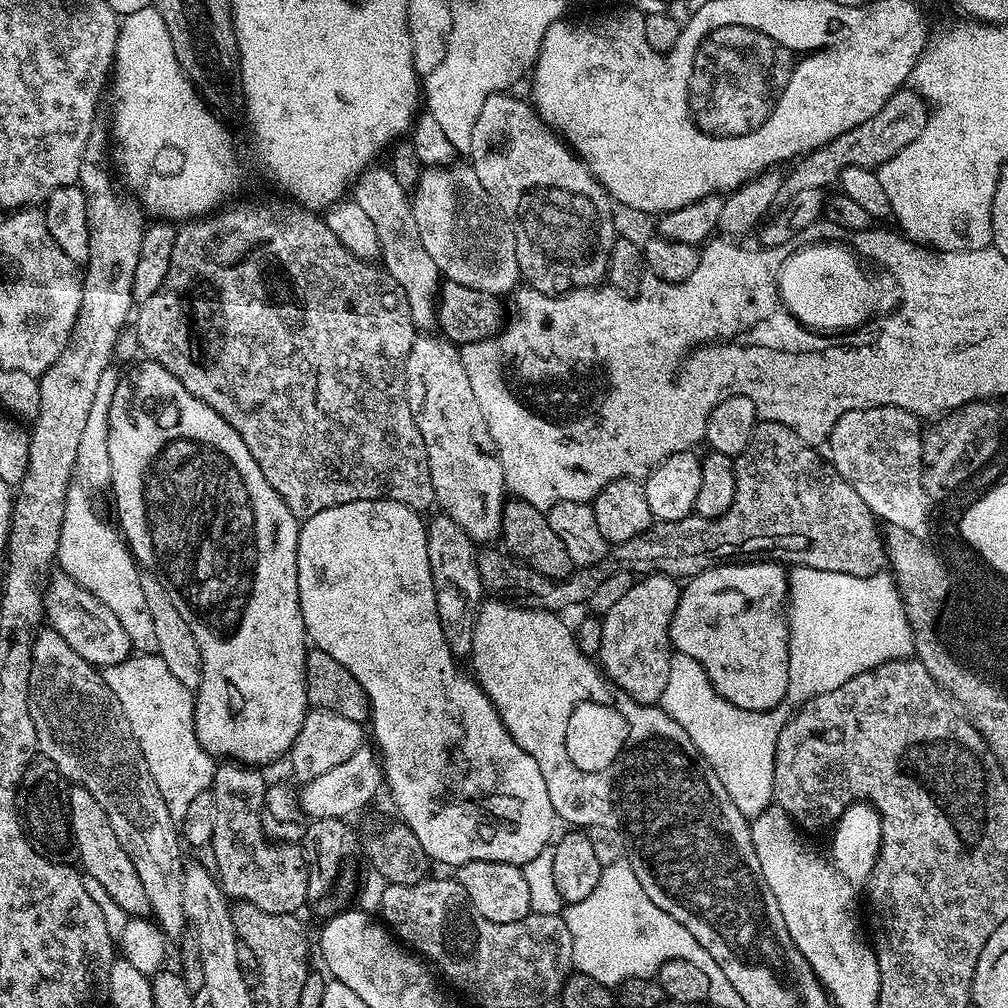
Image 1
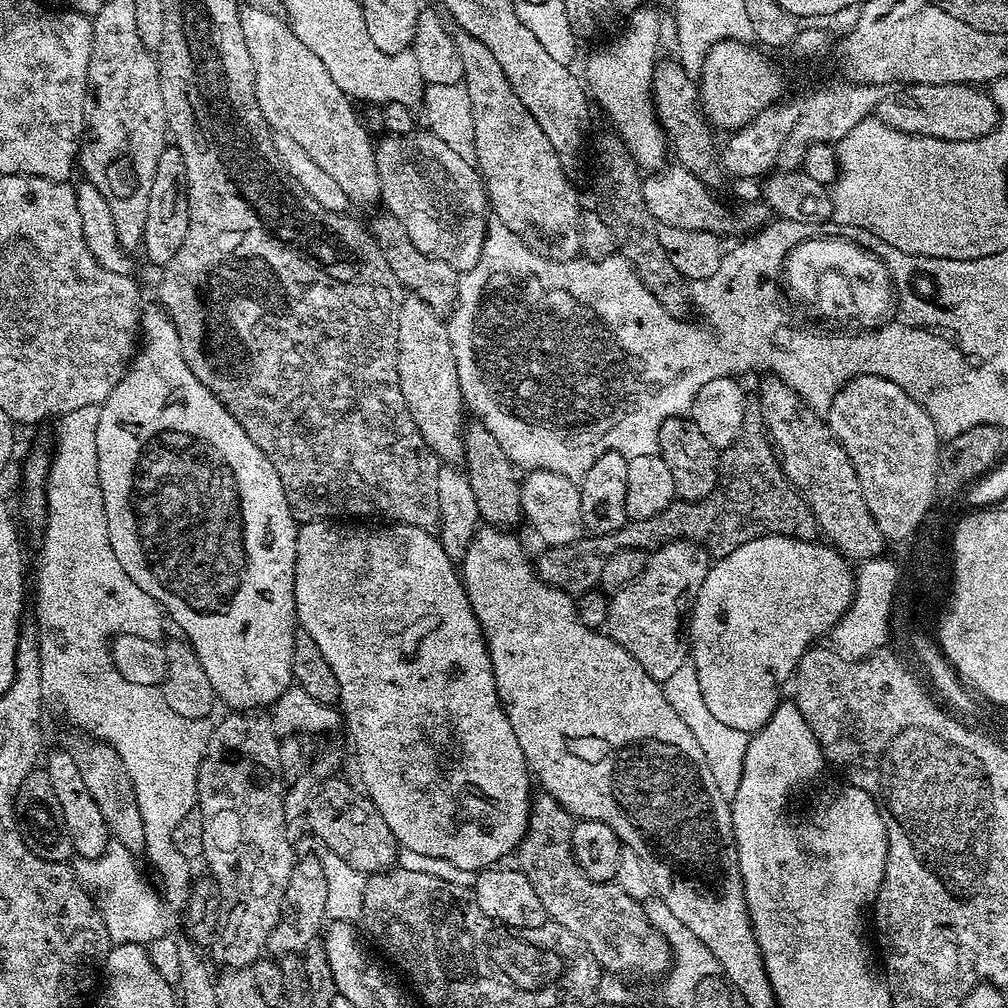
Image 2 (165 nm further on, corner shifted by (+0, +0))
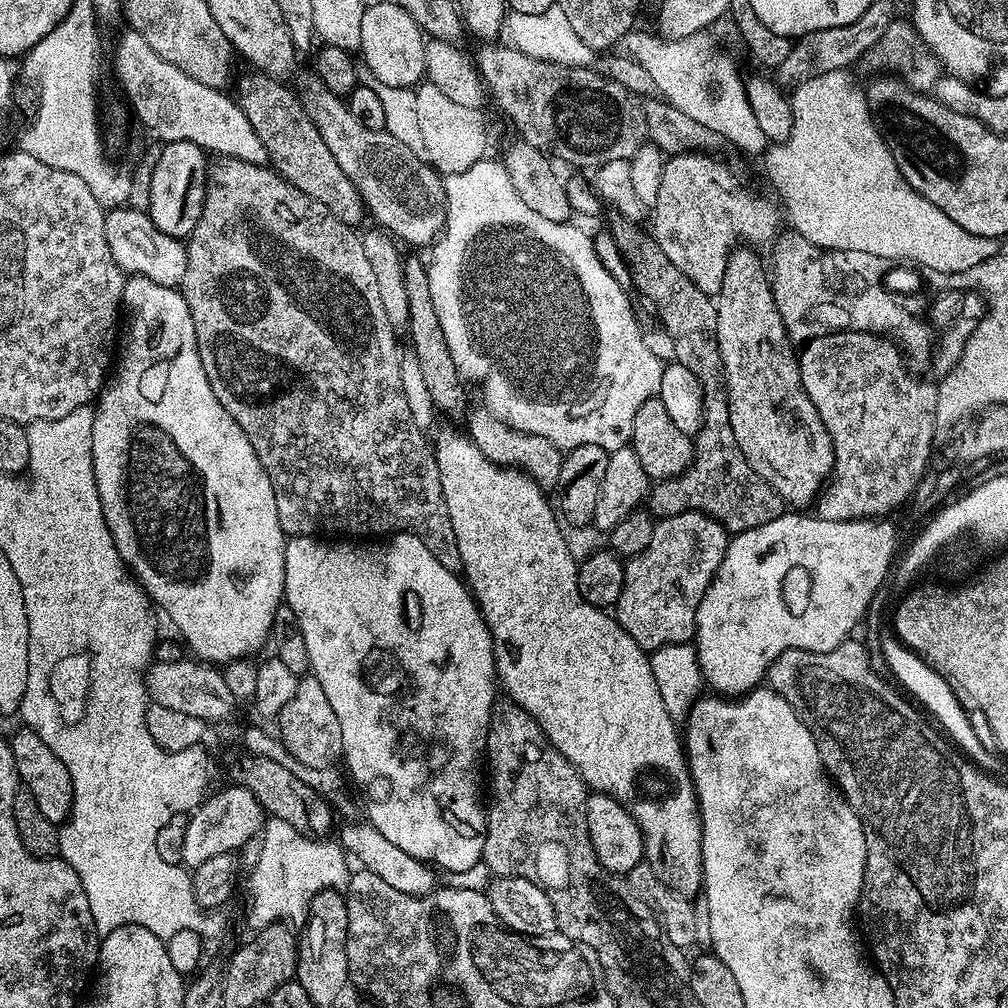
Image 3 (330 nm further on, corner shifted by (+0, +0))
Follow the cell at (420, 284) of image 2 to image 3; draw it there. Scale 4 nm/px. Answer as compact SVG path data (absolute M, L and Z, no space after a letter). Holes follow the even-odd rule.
M255 75L241 78L238 103L250 126L254 126L258 138L262 138L271 167L298 190L302 190L302 194L322 202L322 206L329 208L343 224L360 226L364 216L366 220L366 209L360 194L342 166L338 166L334 154L330 154L330 146L322 142L322 134L308 117L301 97L297 93L295 96L275 76Z

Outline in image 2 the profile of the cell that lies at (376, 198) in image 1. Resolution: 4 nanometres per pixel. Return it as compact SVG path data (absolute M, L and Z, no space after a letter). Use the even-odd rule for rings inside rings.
M245 7L240 13L246 50L250 50L256 71L252 92L256 96L258 110L264 115L264 120L273 133L290 134L290 138L294 138L294 142L298 142L298 146L302 146L302 150L306 150L306 154L310 154L310 158L314 158L314 162L318 162L318 166L322 166L326 174L332 175L338 181L338 186L346 190L349 201L355 205L377 203L380 200L380 179L376 169L376 149L369 129L358 115L357 105L340 89L338 82L330 78L326 66L322 66L322 58L318 58L314 50L307 48L298 39L298 34L294 34L287 23L277 16L264 8Z

